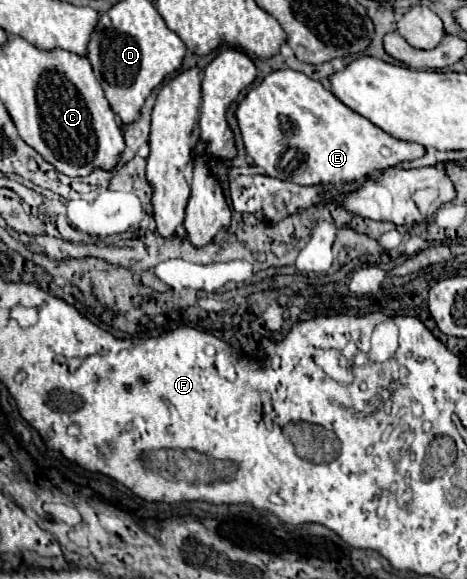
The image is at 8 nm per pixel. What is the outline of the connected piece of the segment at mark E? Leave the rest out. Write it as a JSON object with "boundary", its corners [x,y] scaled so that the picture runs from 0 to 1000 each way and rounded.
{"boundary":[[[634,121],[574,128],[561,145],[527,162],[505,200],[540,280],[565,290],[574,304],[630,311],[642,321],[762,314],[805,294],[827,294],[912,266],[904,249],[839,238],[788,204],[732,180],[681,138]]]}

